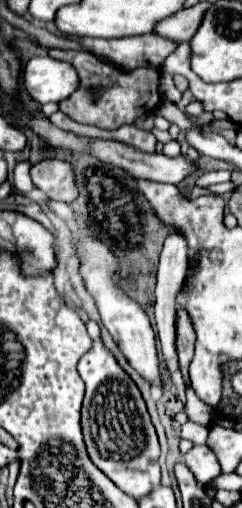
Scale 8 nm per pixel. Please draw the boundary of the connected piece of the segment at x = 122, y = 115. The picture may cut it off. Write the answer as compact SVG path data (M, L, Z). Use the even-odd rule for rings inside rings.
M60 48L48 50L48 56L72 64L78 72L78 80L80 80L78 88L66 100L60 102L60 110L66 112L72 120L84 124L96 124L102 128L118 128L122 124L134 124L136 118L150 114L162 102L158 68L134 68L126 72L98 60L88 52L60 50Z

